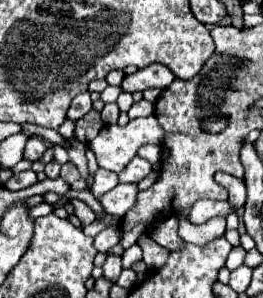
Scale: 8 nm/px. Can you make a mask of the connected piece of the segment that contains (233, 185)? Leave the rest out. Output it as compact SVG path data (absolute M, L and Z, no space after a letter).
M216 173L216 177L220 177L220 185L222 185L222 187L228 187L230 203L232 203L234 207L244 205L244 201L246 201L244 181L242 181L242 179L236 179L236 177L232 177L232 175L224 175L224 173Z

